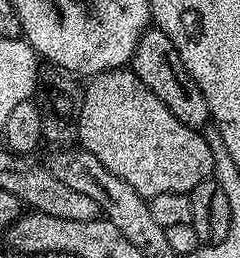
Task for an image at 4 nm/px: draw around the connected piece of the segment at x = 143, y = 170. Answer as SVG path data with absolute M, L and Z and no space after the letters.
M129 68L110 69L89 82L76 109L76 137L81 148L96 157L116 178L124 180L144 198L169 193L190 193L202 181L211 180L214 160L209 143L199 130L184 127Z

